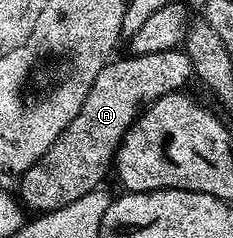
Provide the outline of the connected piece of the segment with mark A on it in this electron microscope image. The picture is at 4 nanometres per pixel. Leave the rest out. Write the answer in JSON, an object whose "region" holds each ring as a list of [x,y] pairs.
{"region":[[[182,48],[126,56],[120,61],[108,61],[97,79],[93,79],[93,87],[89,87],[89,95],[85,95],[85,103],[81,103],[81,111],[77,111],[73,123],[69,123],[69,127],[57,135],[53,147],[18,178],[18,200],[30,212],[32,209],[32,214],[52,213],[100,188],[107,173],[109,177],[112,172],[115,153],[123,136],[140,113],[157,99],[184,88],[179,84],[179,81],[183,82],[179,69],[187,65],[189,55]]]}

